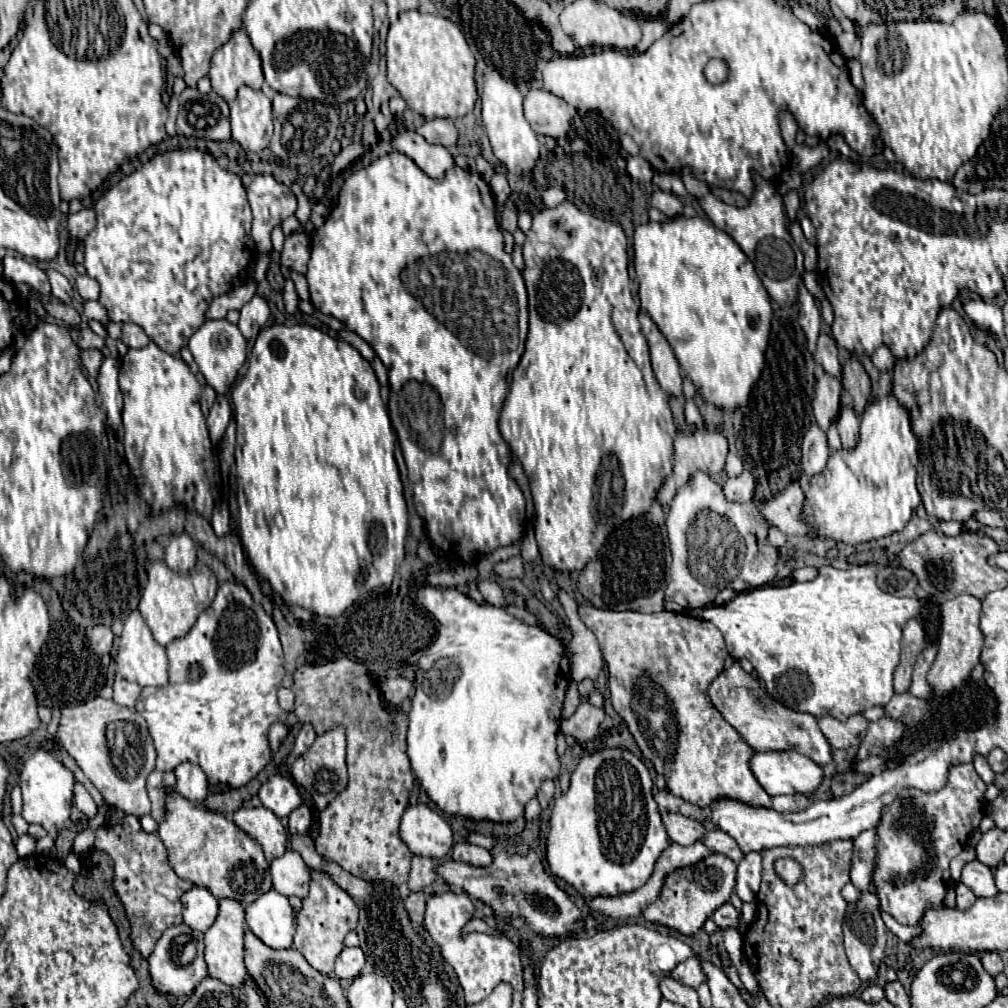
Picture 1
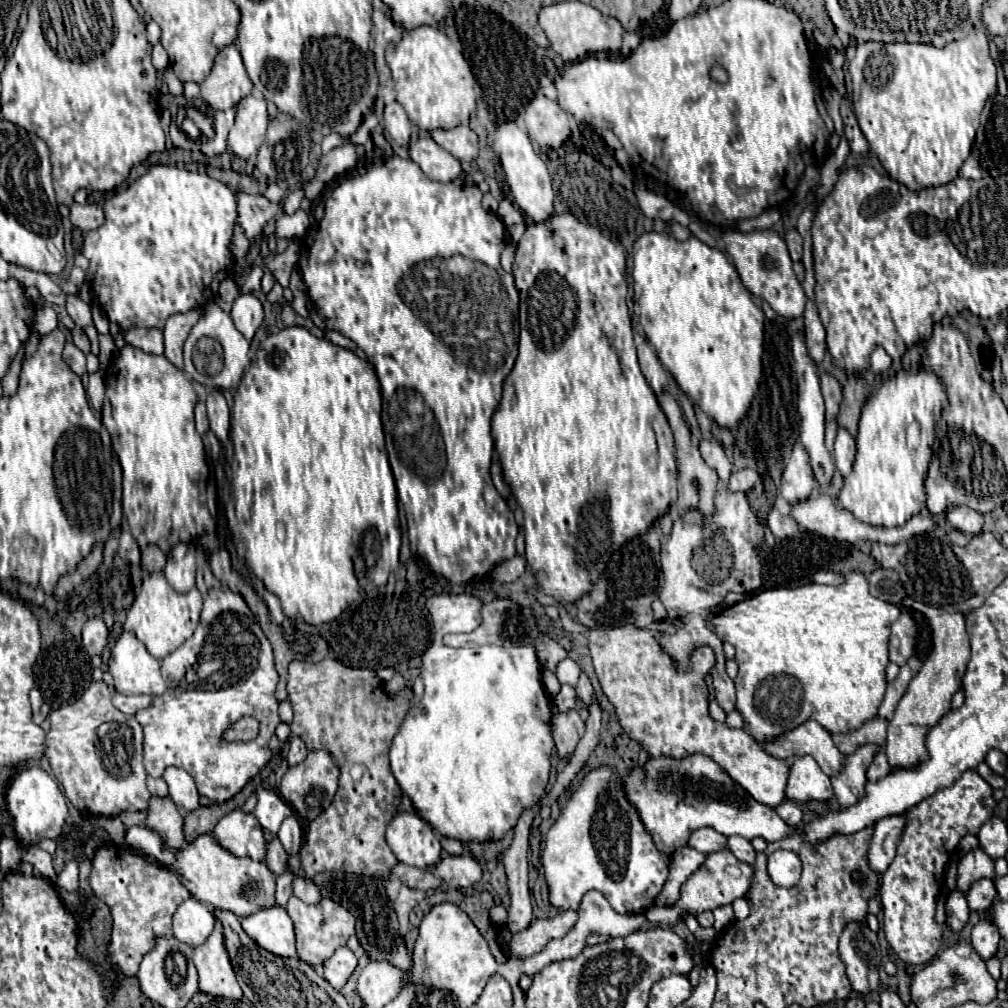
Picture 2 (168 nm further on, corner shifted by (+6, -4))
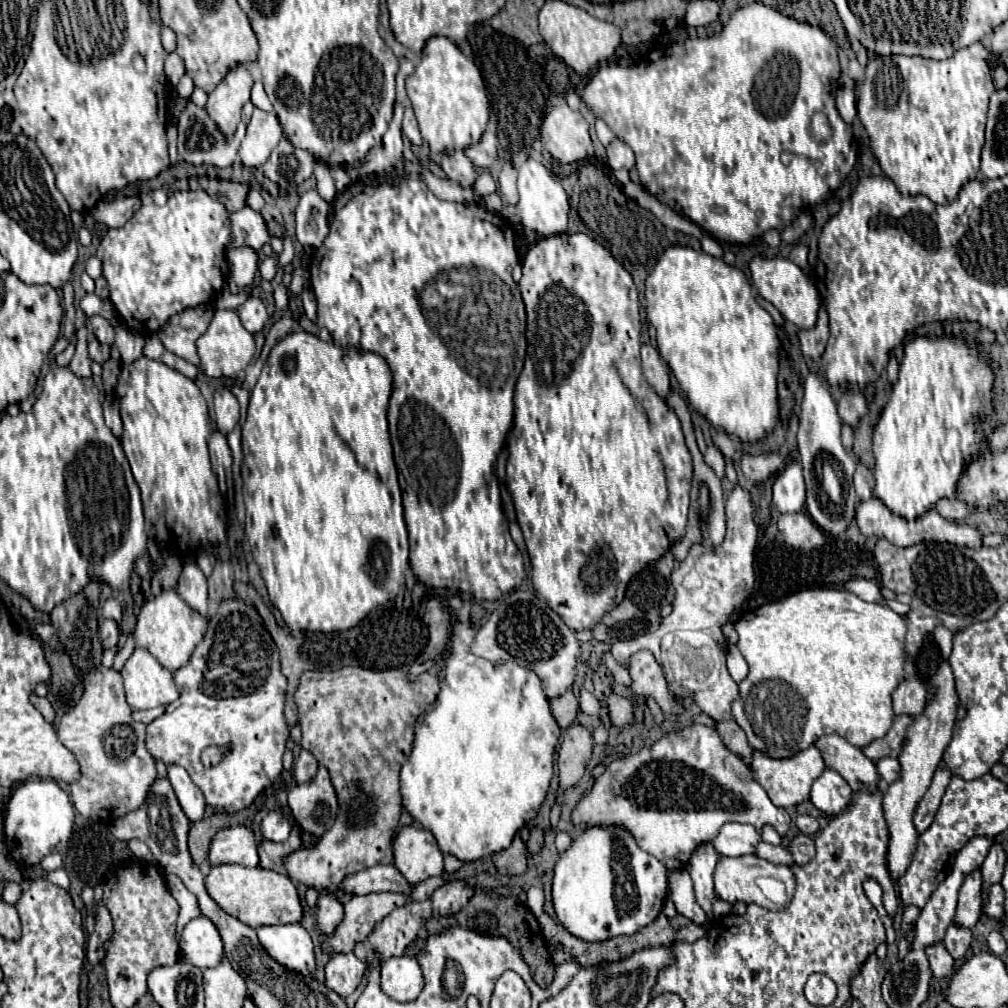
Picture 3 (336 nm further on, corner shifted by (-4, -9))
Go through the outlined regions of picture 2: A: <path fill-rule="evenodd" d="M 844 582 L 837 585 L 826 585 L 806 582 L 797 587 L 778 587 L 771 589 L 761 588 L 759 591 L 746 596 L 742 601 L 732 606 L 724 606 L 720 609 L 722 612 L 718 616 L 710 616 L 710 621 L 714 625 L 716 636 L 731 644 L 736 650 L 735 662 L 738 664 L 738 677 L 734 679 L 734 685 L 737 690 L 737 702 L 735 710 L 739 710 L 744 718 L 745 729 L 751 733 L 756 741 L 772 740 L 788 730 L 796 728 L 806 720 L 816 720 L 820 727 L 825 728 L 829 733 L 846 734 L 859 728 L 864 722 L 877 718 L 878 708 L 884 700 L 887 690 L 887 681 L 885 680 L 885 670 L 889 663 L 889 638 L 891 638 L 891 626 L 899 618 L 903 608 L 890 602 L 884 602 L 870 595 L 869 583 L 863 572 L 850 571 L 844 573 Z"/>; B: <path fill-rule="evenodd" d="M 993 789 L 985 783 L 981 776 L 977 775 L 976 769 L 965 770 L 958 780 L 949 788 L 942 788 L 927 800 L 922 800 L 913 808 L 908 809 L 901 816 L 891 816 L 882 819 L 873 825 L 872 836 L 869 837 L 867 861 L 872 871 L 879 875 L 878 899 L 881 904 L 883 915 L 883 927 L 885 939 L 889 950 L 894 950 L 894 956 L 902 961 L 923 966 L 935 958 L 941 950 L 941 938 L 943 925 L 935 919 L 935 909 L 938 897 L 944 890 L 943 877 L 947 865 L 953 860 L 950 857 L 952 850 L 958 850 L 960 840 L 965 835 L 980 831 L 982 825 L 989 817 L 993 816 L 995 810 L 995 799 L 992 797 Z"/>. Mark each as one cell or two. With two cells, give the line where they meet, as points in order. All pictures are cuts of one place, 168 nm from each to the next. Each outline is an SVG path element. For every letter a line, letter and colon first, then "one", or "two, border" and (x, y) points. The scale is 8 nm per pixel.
A: one
B: two, border (905, 813), (904, 825), (895, 844), (895, 853), (881, 875)

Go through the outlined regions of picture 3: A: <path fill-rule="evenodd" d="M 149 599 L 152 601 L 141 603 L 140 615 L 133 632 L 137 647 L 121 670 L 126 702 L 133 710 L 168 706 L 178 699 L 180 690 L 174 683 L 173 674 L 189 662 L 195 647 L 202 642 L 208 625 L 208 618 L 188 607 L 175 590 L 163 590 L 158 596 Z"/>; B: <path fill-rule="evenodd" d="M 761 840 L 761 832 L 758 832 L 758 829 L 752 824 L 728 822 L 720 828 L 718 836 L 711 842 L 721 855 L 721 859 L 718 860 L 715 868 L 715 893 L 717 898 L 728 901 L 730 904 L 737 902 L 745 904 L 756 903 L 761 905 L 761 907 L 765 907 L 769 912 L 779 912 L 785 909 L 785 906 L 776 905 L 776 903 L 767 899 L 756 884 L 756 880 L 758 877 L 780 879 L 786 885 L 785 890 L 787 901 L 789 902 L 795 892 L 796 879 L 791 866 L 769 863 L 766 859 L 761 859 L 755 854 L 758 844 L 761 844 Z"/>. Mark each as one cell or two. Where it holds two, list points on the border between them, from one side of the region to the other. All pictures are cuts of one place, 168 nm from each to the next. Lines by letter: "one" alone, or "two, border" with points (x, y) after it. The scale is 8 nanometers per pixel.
A: two, border (137, 647), (145, 648), (165, 668), (173, 673)
B: two, border (754, 854), (737, 856), (721, 856)

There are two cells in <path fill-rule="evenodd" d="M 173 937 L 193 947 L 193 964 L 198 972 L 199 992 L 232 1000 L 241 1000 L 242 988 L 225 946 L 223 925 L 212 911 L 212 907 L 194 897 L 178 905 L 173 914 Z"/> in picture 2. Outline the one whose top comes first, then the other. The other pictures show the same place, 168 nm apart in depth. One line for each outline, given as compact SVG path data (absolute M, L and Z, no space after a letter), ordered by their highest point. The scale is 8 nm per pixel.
M191 897L173 914L173 937L191 947L199 946L212 933L216 919L211 906Z
M216 919L214 929L205 942L193 947L192 960L198 972L199 992L232 1000L242 999L243 991L234 973L234 968L225 946L223 925L220 920Z

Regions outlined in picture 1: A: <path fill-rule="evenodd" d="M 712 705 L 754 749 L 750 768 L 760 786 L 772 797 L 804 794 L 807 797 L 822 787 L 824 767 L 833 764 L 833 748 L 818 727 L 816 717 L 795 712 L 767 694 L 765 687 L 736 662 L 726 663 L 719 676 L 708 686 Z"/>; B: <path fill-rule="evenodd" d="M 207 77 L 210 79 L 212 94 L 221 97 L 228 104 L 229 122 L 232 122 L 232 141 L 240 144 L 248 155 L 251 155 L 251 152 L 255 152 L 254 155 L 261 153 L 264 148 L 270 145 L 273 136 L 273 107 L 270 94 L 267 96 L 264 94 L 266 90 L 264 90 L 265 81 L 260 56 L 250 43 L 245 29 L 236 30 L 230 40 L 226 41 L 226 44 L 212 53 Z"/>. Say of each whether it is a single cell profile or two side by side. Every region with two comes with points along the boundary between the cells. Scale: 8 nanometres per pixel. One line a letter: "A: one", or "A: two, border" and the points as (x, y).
A: two, border (755, 752), (793, 749), (804, 753), (815, 763), (824, 766)
B: two, border (263, 89), (253, 89), (243, 85), (227, 103)

